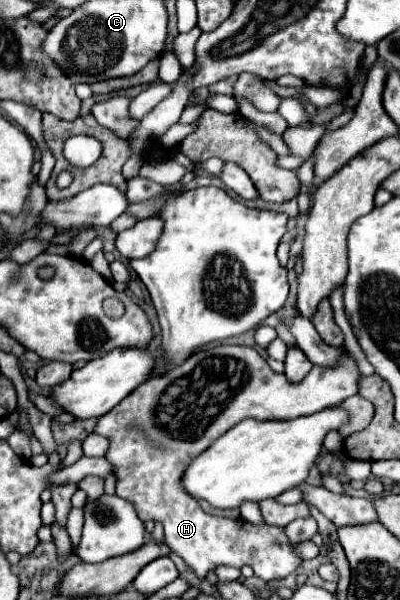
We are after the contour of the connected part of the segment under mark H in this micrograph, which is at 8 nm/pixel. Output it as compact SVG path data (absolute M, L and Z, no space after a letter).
M217 345L205 351L193 353L181 365L171 369L165 375L155 375L141 387L137 387L129 397L125 397L117 407L97 419L93 433L103 435L109 439L109 449L105 459L113 465L117 477L117 495L129 501L141 521L161 521L165 527L165 543L189 565L199 579L205 579L207 571L217 569L219 565L231 565L241 569L243 565L253 567L255 577L263 581L285 579L293 573L303 559L295 551L297 543L293 545L285 535L283 527L273 527L267 523L249 523L243 519L225 519L207 515L199 503L183 489L181 477L191 461L201 455L207 447L211 447L223 433L227 433L239 421L253 417L253 419L295 419L301 415L311 415L327 407L341 405L347 397L355 395L359 389L359 377L355 357L343 349L337 367L319 367L313 365L309 375L299 381L291 383L285 375L275 373L267 361L253 349L253 347L235 347L235 345Z

